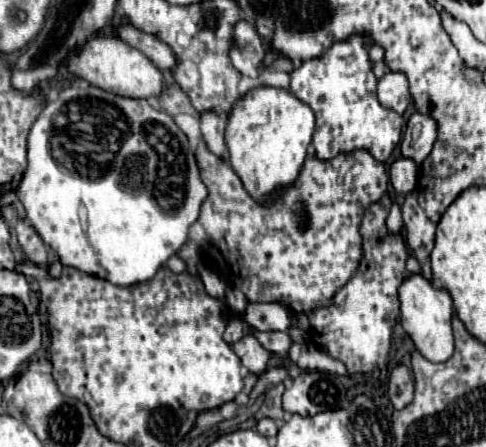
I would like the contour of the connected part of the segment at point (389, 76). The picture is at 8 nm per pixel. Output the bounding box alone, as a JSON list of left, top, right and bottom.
[377,72,411,114]

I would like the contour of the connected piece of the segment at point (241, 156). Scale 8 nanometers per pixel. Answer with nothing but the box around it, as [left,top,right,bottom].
[225,86,315,206]

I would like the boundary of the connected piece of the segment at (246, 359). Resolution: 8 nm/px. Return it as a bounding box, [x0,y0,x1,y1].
[233,334,269,374]

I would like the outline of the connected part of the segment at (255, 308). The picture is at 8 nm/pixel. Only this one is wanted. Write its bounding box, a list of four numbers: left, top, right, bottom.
[243,302,291,330]

